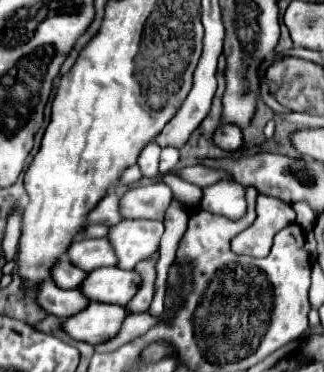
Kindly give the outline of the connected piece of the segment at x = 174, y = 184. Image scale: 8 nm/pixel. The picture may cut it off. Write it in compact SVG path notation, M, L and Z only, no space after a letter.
M165 174L163 180L165 180L165 184L167 184L169 188L173 188L175 198L177 198L179 202L183 202L189 210L199 208L201 198L203 198L203 190L201 190L201 188L197 188L197 186L185 182L185 180L181 180L179 176L171 176L171 174Z

